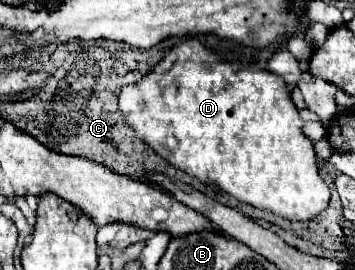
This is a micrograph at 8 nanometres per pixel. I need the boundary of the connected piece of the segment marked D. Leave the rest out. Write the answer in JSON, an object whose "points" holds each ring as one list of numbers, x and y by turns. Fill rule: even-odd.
{"points":[[183,40,183,42,177,42,177,44,171,48,171,52,169,52,149,74,145,74,139,82,123,86,121,96,119,96,119,108,121,108,121,112,125,114,127,124,129,124,129,126,137,132,137,136,139,136,143,142,147,142,159,156,165,156,173,166,181,168,181,170,187,172,189,176,199,178,201,182,221,186,225,192,229,192,231,196,235,196,239,202,251,204,251,206,261,208,261,210,269,210,269,212,279,214,279,216,283,216,283,218,287,218,287,220,311,220,313,216,317,216,319,212,323,212,323,210,329,206,329,188,327,188,327,184,323,182,323,178,319,176,317,154,315,154,313,142,303,134,305,122,301,120,299,110,295,108,295,104,293,104,293,100,291,100,291,94,289,94,289,90,287,90,285,80,281,80,281,76,277,76,277,74,271,74,271,72,267,72,267,70,261,70,261,68,250,64,244,66,239,62,237,56,233,56,233,58,221,58,219,54,211,52,209,48,205,48,205,44,201,44,201,42]]}

